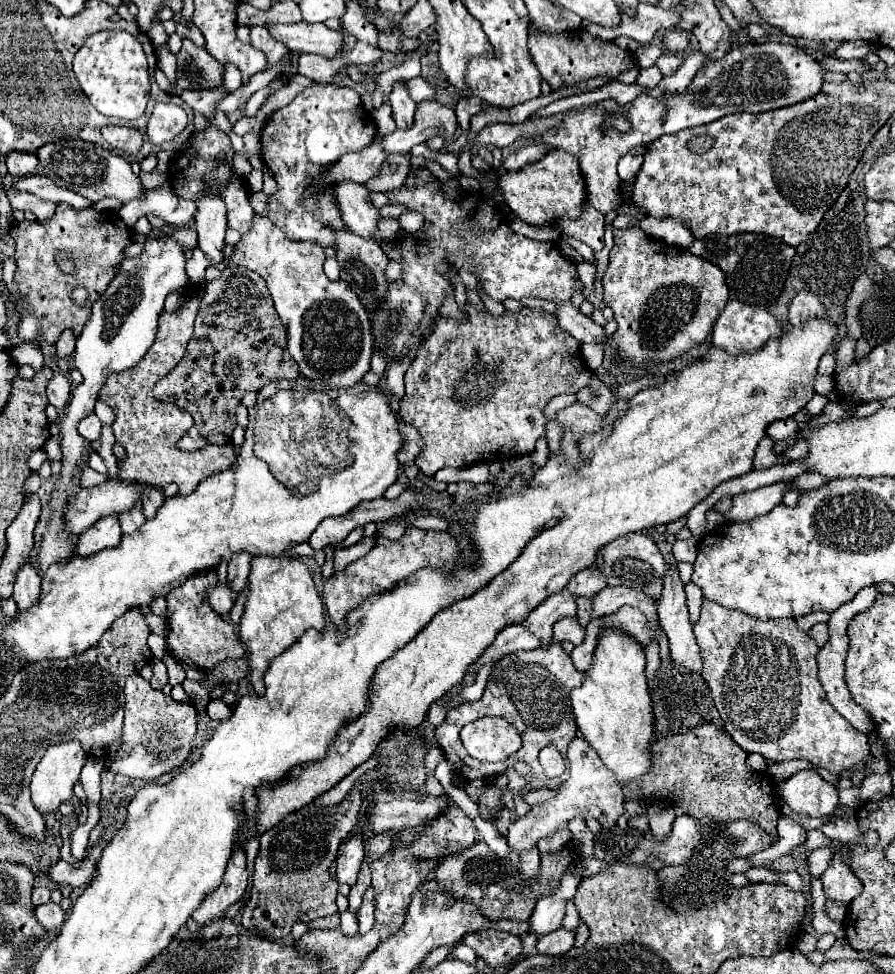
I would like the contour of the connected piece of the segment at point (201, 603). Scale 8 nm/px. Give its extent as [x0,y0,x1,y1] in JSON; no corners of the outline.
[166,570,244,670]

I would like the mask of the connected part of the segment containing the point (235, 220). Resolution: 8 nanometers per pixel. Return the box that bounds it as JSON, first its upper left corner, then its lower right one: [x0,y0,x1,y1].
[222,174,254,234]

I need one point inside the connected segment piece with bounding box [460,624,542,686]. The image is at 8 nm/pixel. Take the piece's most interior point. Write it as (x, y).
(513, 638)

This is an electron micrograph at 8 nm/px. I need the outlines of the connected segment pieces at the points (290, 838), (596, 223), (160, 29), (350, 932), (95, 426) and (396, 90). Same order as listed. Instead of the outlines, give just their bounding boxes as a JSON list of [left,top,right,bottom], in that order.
[[242,788,360,938],[558,202,604,252],[150,12,166,46],[340,910,358,936],[78,412,102,442],[388,82,416,128]]

